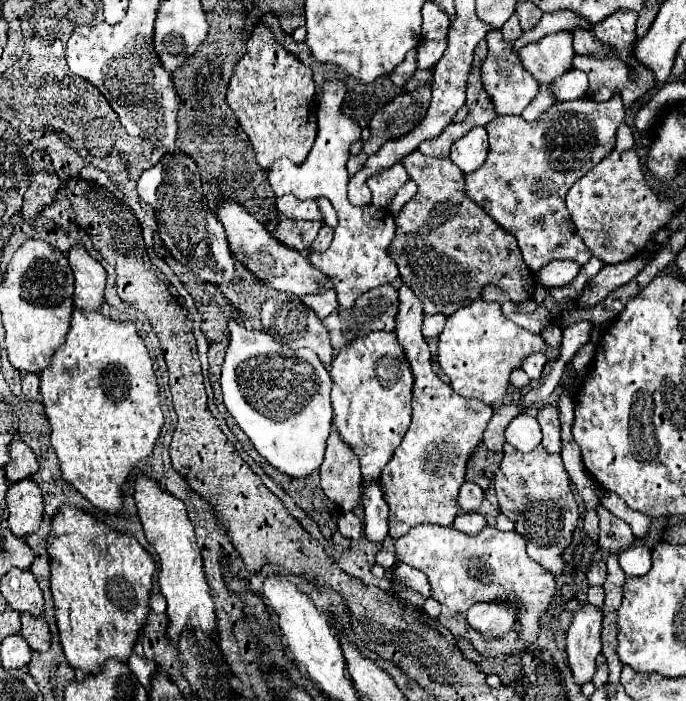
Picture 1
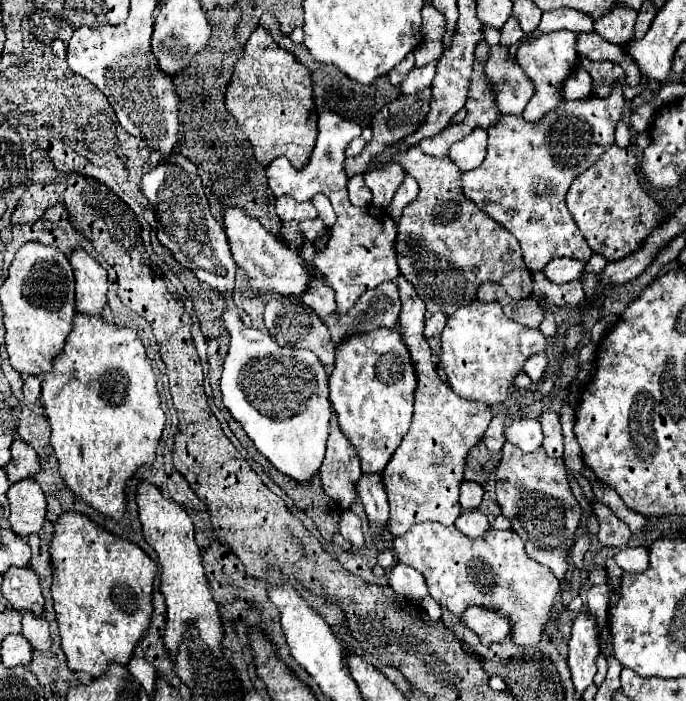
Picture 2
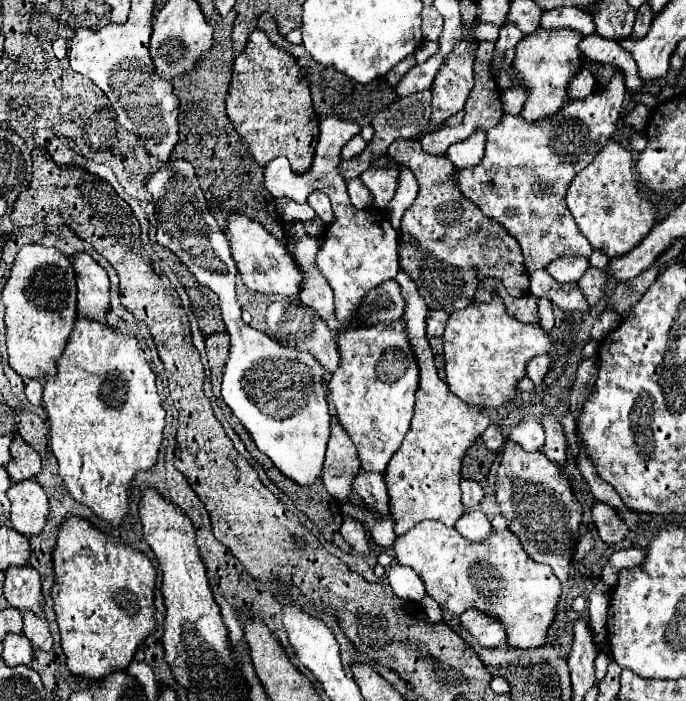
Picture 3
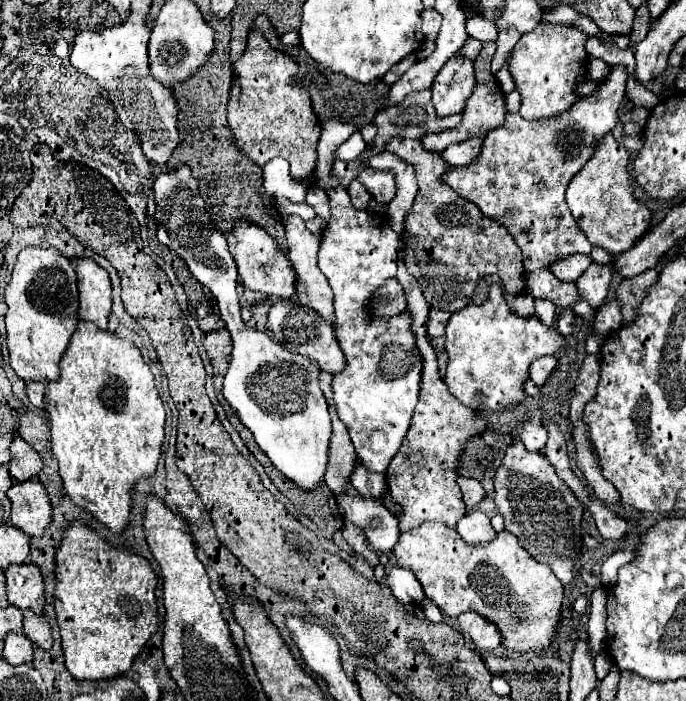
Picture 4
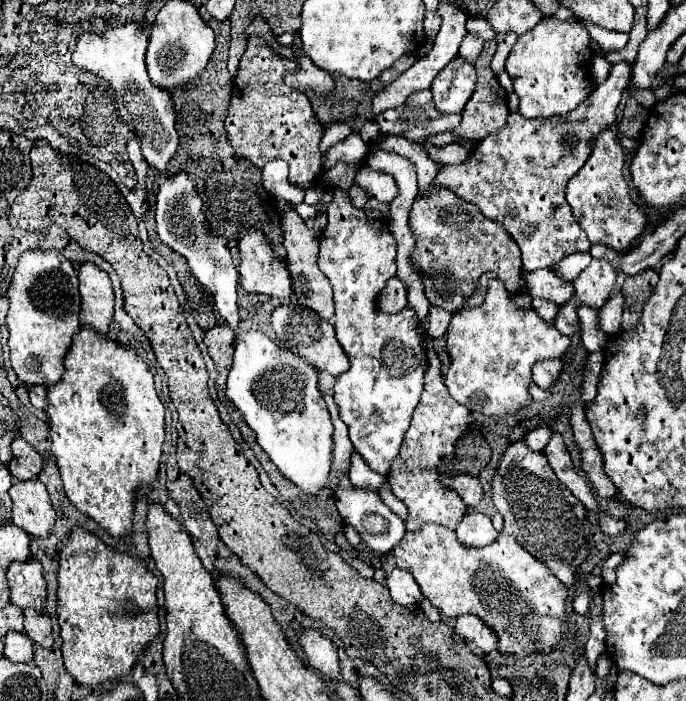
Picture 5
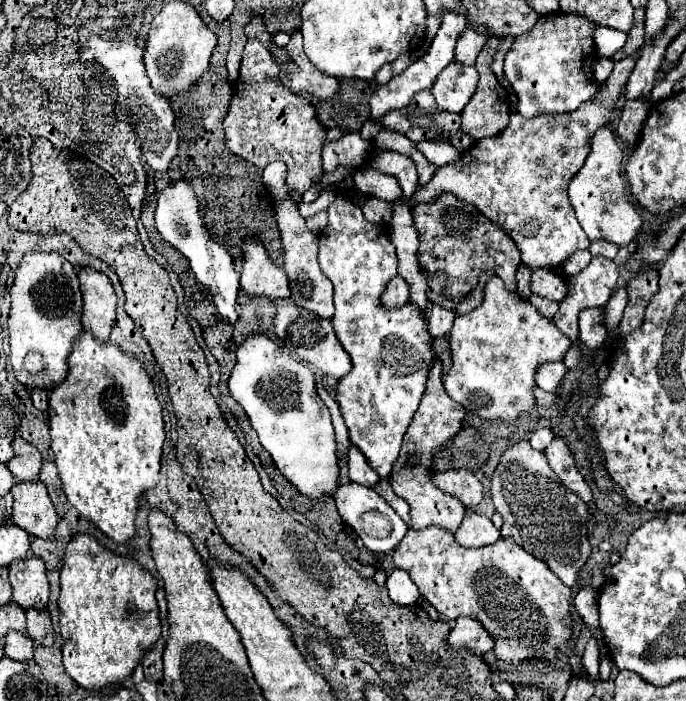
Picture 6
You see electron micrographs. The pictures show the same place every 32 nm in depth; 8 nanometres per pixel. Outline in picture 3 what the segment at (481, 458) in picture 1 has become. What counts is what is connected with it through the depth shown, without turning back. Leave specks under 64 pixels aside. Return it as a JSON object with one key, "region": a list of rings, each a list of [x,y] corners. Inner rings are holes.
{"region":[[[478,438],[466,452],[464,464],[462,464],[462,476],[472,478],[476,482],[484,482],[492,464],[496,462],[498,452],[492,452],[484,446],[482,438]]]}

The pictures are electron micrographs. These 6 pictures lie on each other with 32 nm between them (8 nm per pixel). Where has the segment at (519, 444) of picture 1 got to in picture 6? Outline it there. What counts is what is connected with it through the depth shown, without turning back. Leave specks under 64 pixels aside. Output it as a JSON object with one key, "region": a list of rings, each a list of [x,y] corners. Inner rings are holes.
{"region":[[[542,428],[542,430],[536,430],[536,432],[532,432],[532,436],[530,436],[530,446],[534,448],[534,450],[544,450],[550,442],[552,442],[552,438],[554,438],[554,434],[552,434],[552,430],[550,428]]]}

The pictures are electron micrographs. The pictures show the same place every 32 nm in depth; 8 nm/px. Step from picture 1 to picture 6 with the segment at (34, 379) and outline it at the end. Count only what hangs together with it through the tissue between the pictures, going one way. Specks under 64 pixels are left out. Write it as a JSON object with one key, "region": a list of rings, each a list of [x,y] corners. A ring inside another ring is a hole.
{"region":[[[42,388],[32,390],[32,404],[34,404],[38,410],[46,412],[46,410],[48,410],[48,392],[42,390]]]}

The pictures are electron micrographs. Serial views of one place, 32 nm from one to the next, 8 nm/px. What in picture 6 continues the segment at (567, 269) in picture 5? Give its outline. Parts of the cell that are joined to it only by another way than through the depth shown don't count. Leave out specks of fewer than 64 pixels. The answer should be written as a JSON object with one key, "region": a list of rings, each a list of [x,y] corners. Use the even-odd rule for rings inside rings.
{"region":[[[588,250],[574,252],[574,254],[570,256],[570,260],[560,266],[560,274],[564,274],[566,278],[572,278],[572,276],[576,276],[578,272],[582,272],[582,270],[590,264],[590,260],[592,260],[592,254],[590,254]]]}

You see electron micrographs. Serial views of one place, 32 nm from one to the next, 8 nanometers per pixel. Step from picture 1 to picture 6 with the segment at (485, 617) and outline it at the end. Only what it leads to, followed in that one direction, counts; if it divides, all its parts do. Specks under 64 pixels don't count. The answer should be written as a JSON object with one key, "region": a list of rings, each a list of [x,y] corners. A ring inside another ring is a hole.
{"region":[[[460,616],[448,636],[452,648],[468,648],[476,654],[486,654],[494,648],[492,638],[482,628],[482,624],[472,616]]]}

